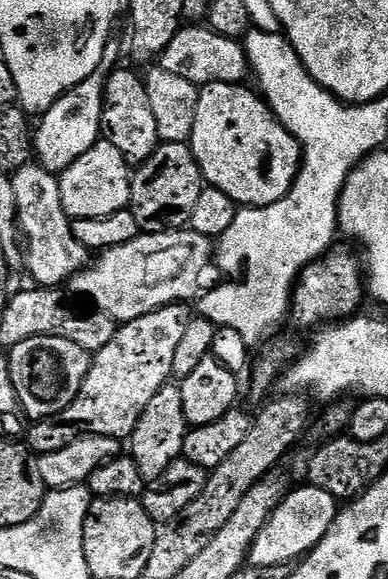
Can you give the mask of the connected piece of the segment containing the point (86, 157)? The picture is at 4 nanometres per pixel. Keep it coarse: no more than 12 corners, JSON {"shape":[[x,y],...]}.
{"shape":[[104,138],[60,174],[71,221],[130,203],[131,165]]}

